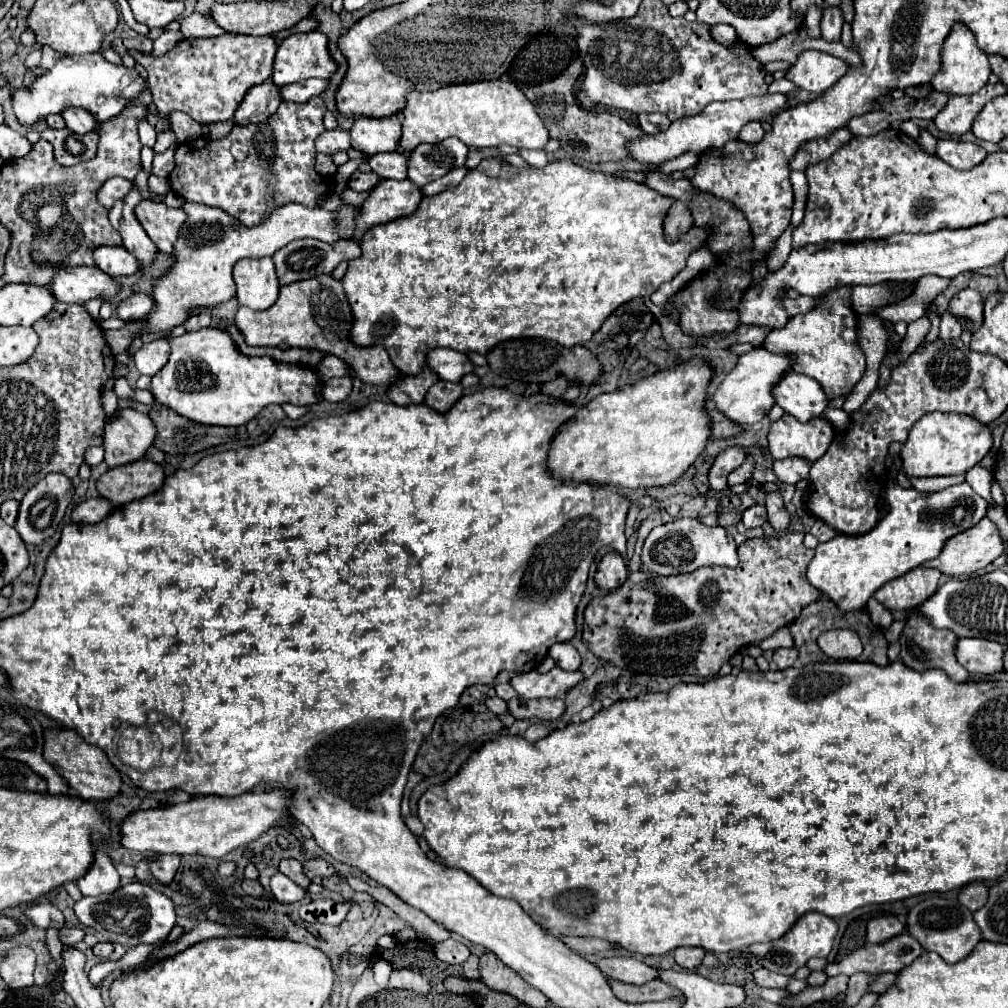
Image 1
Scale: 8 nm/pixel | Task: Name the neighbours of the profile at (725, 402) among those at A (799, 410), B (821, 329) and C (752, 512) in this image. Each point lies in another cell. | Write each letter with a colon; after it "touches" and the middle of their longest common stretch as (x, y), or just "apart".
A: touches (775, 384)
B: touches (778, 353)
C: apart

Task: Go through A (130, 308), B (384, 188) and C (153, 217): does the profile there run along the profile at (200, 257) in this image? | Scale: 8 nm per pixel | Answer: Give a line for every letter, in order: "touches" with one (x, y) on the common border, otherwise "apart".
A: touches (149, 311)
B: touches (354, 220)
C: touches (179, 229)

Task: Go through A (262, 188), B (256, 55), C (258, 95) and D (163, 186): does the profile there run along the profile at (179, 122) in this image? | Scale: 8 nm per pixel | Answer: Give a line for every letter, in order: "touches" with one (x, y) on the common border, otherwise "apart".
A: touches (190, 139)
B: touches (192, 118)
C: apart
D: apart

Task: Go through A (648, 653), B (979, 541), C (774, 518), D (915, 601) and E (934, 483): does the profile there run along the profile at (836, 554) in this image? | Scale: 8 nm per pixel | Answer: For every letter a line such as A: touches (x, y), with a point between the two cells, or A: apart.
A: touches (807, 577)
B: touches (950, 538)
C: apart
D: touches (896, 578)
E: touches (929, 492)

